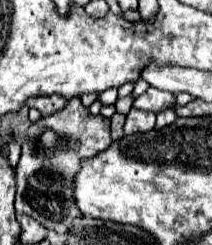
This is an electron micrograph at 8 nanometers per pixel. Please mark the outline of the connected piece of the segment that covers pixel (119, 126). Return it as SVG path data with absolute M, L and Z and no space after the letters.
M113 114L113 118L111 118L111 138L113 138L113 142L117 142L123 136L123 124L125 124L125 116Z

